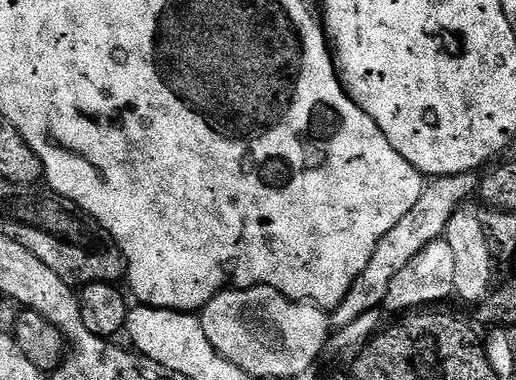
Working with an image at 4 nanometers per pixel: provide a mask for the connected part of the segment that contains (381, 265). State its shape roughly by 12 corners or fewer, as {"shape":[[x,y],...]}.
{"shape":[[477,172],[432,179],[375,244],[332,311],[344,328],[382,307],[391,280],[478,193]]}

